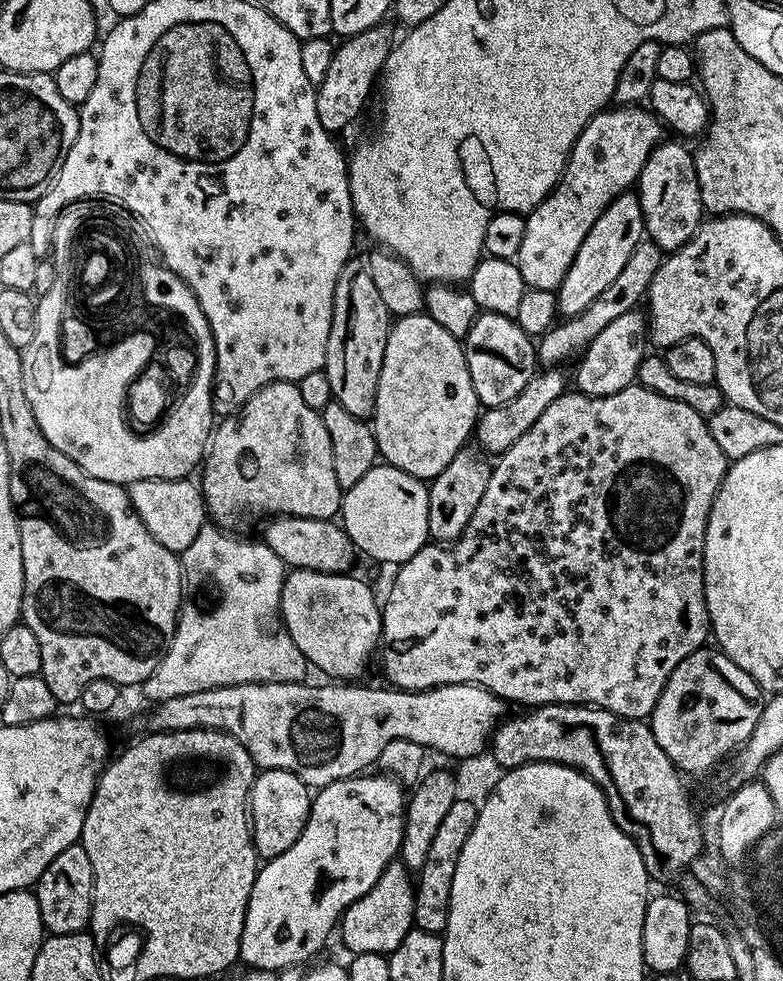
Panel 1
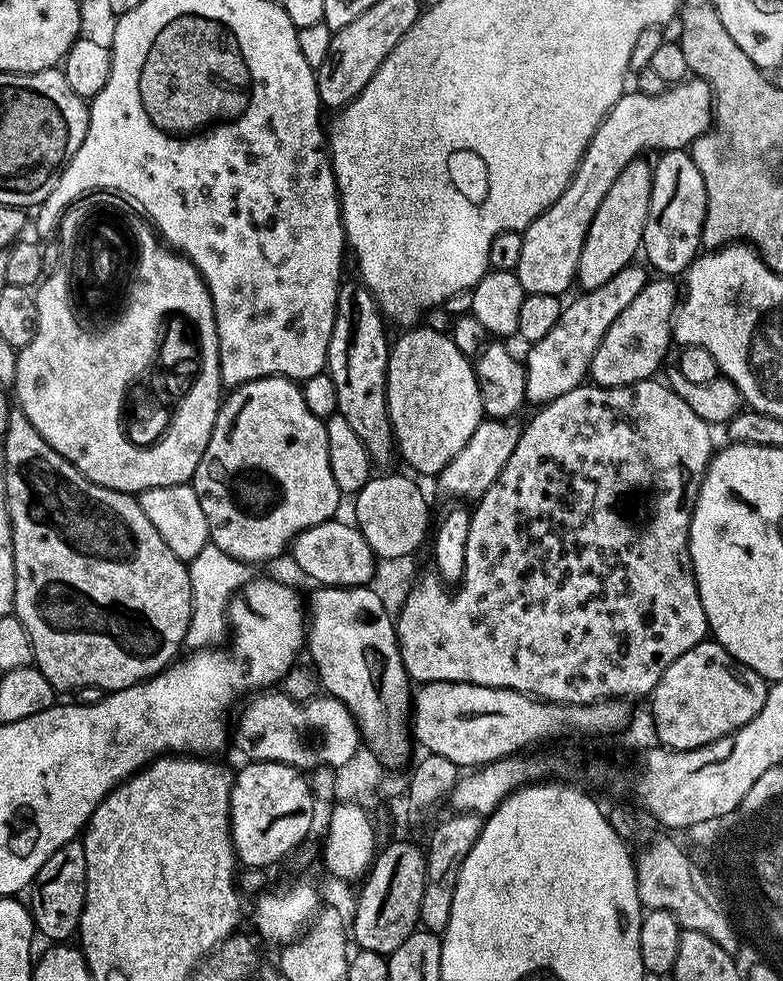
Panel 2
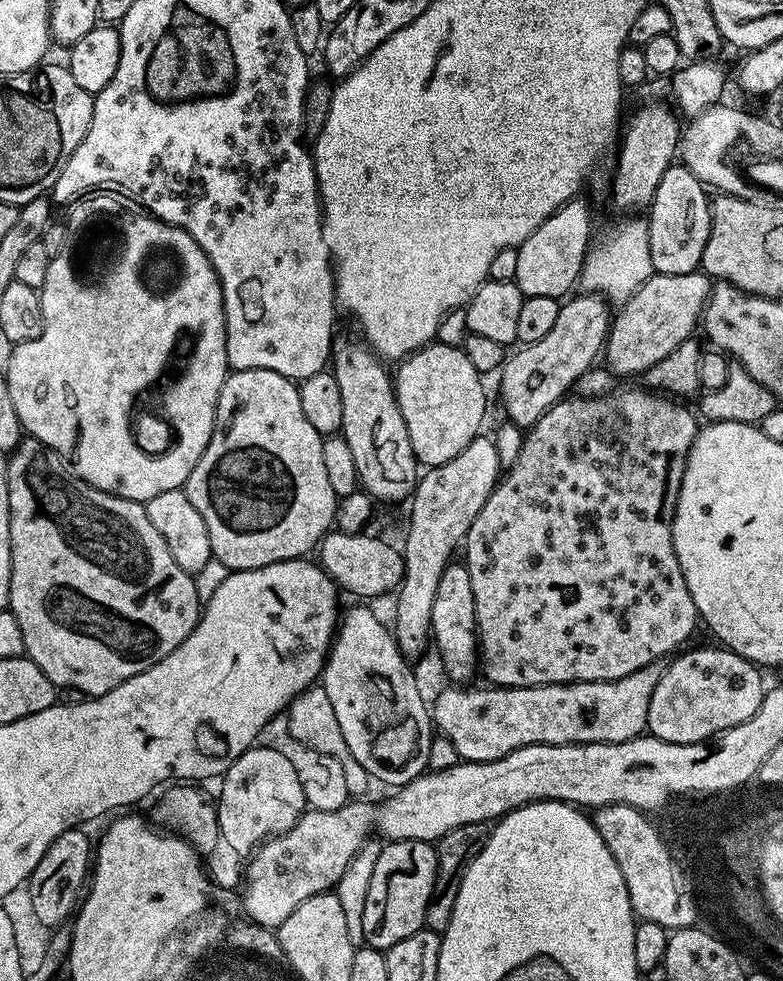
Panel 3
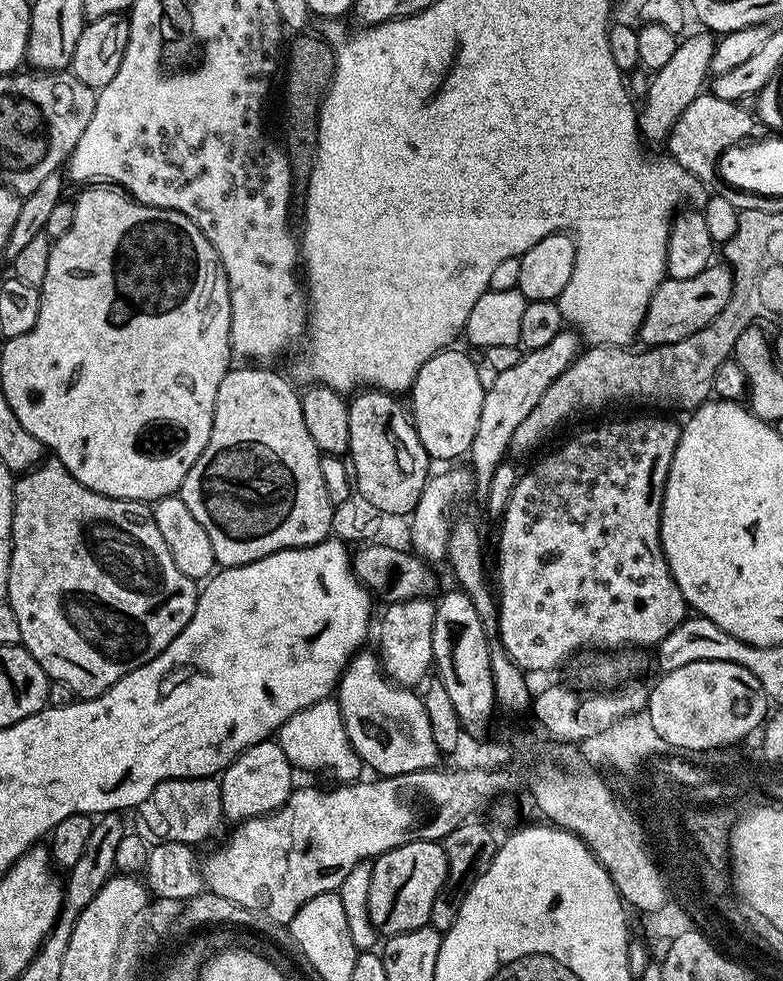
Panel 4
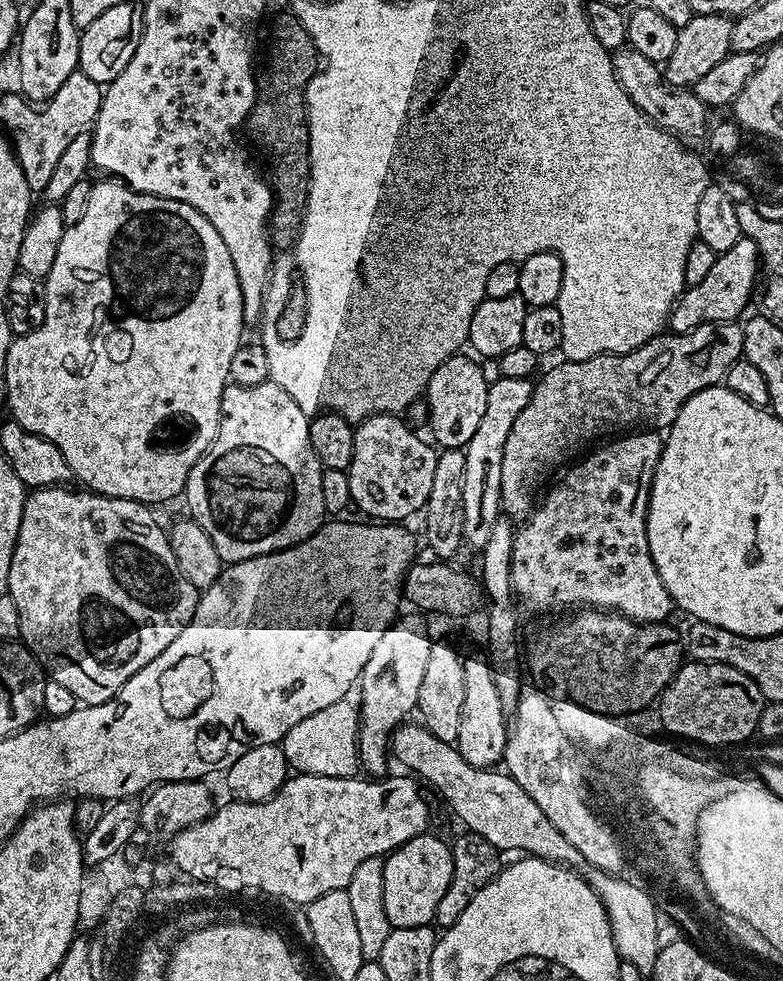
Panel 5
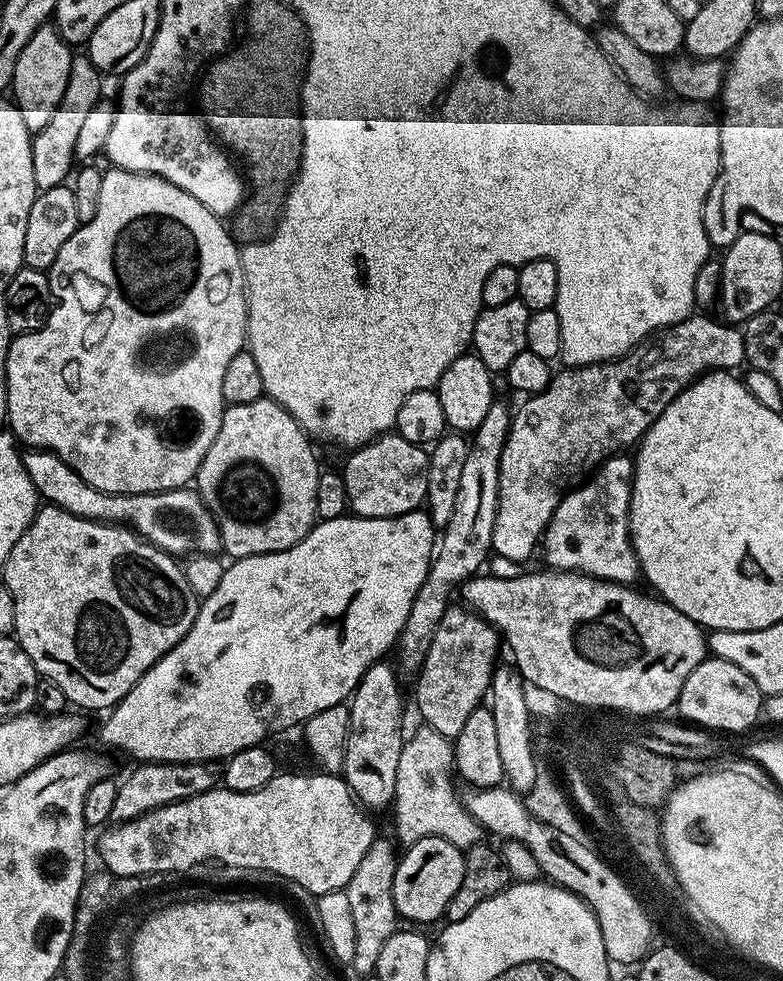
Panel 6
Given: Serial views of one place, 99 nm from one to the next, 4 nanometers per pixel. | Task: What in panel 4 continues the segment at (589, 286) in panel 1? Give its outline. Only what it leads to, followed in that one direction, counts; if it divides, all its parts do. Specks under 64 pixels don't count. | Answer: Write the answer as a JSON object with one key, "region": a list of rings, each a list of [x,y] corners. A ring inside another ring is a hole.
{"region":[[[699,31],[693,36],[685,35],[677,43],[674,55],[667,60],[666,66],[651,73],[652,81],[649,82],[648,93],[644,96],[644,109],[639,109],[638,112],[638,131],[645,141],[667,141],[674,122],[682,116],[686,106],[690,106],[690,102],[694,102],[694,98],[698,98],[705,91],[709,83],[716,40],[713,33]]]}

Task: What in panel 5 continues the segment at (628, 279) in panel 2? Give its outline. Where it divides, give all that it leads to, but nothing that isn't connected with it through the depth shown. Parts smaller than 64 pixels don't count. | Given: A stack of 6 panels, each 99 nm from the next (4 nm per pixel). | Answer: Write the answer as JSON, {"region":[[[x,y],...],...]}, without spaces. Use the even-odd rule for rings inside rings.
{"region":[[[500,376],[488,385],[486,411],[482,413],[482,422],[474,430],[474,438],[463,448],[466,460],[465,482],[463,483],[463,511],[465,514],[464,544],[473,550],[486,546],[490,538],[490,529],[502,514],[500,506],[500,487],[502,486],[502,450],[506,446],[506,437],[514,418],[522,412],[522,406],[532,397],[534,384],[531,379],[506,378]]]}

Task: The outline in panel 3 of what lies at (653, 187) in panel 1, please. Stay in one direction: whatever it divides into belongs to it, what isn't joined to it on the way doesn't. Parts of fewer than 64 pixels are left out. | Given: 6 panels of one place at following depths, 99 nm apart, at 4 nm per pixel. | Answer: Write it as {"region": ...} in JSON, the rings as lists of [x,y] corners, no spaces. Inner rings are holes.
{"region":[[[673,163],[658,182],[656,197],[646,212],[653,273],[690,274],[700,268],[706,238],[710,238],[712,210],[706,186],[683,163]]]}

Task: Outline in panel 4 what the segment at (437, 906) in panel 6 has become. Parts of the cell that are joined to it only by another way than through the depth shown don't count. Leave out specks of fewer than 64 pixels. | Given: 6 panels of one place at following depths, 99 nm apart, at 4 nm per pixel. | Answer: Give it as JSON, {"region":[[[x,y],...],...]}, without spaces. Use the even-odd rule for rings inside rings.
{"region":[[[411,840],[375,857],[372,866],[368,910],[369,922],[377,933],[387,938],[425,927],[434,906],[434,898],[438,898],[444,888],[444,879],[448,877],[443,843],[435,840]]]}

